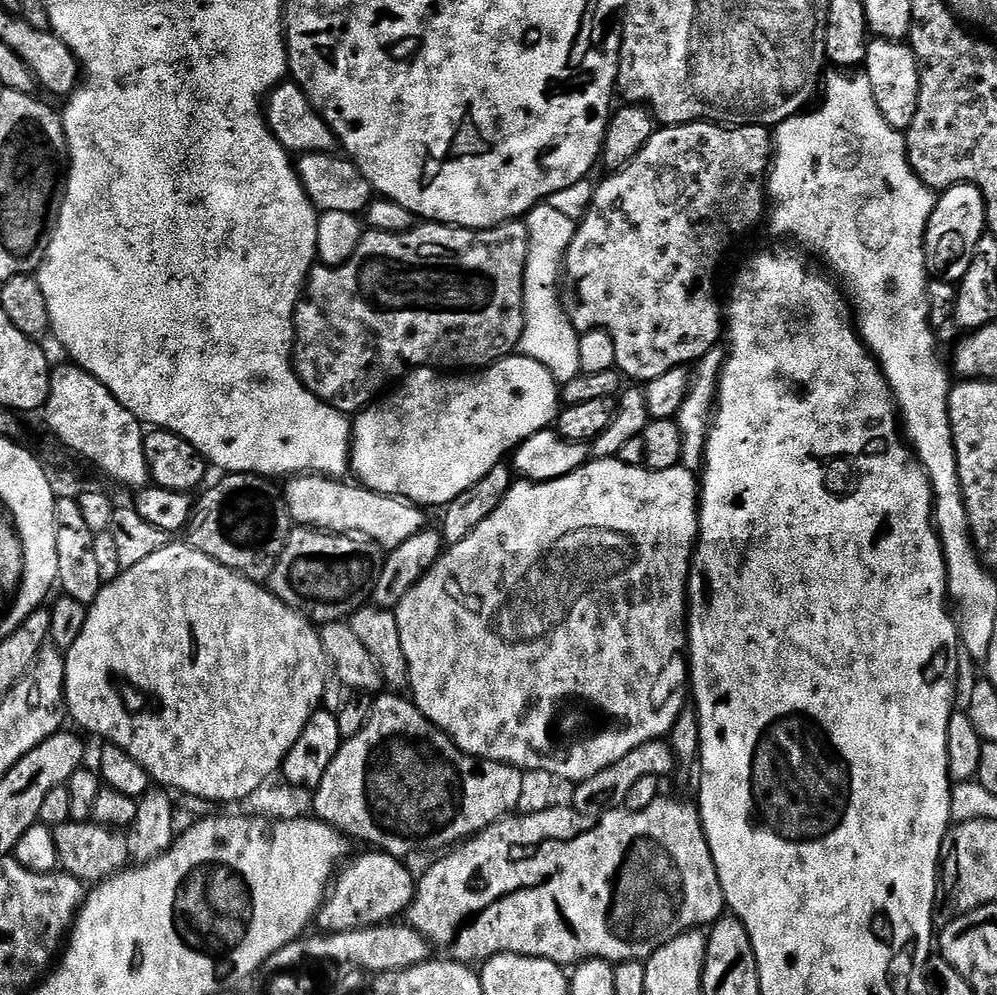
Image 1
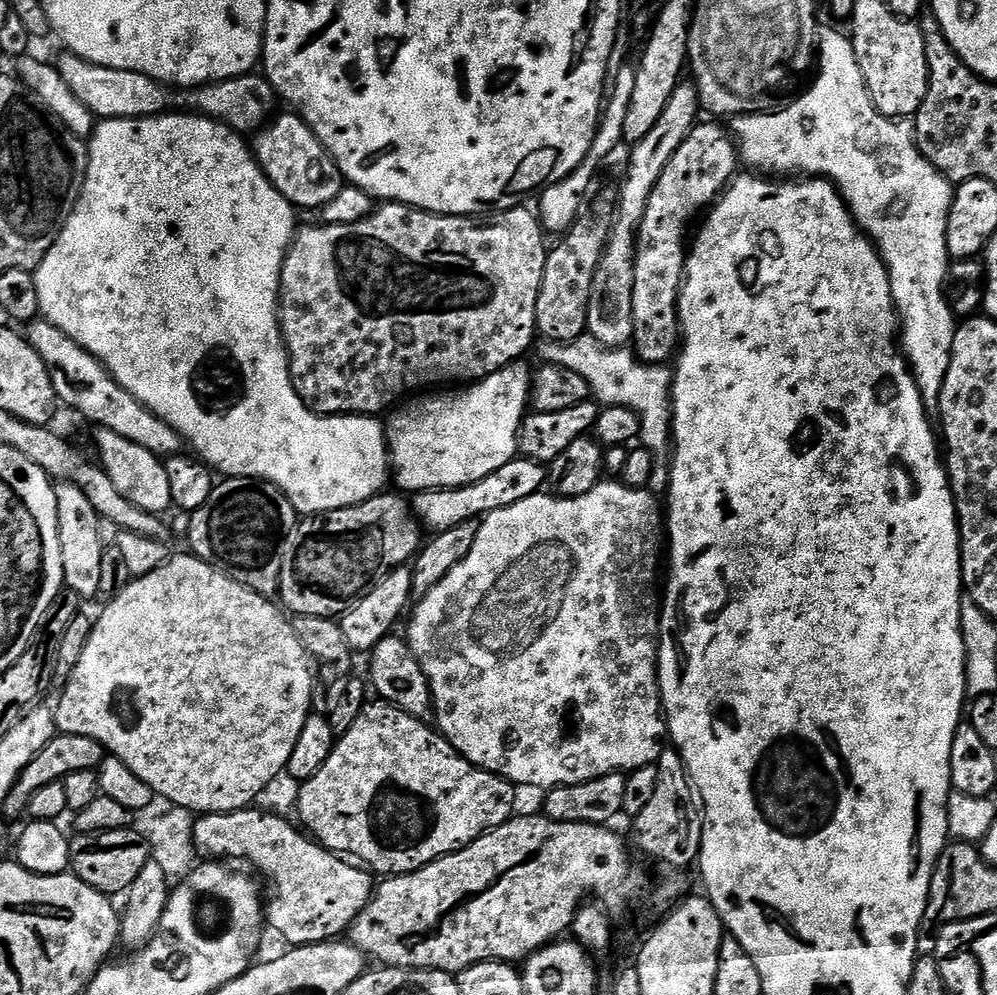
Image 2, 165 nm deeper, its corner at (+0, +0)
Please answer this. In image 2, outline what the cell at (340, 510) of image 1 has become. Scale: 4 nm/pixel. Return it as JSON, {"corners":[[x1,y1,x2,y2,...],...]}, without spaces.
{"corners":[[517,458,506,462,506,466,498,466,494,474,486,474,473,484,461,488,427,488,424,492,415,493,410,503,417,520,429,533,445,532,467,520,474,520,490,515,494,510,502,510,506,506,514,506,514,502,522,502,522,498,537,495,545,487,546,468,536,460]]}

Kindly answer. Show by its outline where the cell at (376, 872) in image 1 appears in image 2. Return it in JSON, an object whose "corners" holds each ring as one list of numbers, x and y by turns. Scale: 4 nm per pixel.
{"corners":[[249,806,241,812,201,815,196,820,192,837,201,853,209,852,212,855,209,857,212,858,233,856,236,860,248,859,268,878,271,888,269,894,268,891,266,894,266,924,285,940,285,945,324,944,327,940,343,937,358,918,358,914,362,914,362,910,372,901,374,876,371,871,341,858,335,852,329,852,323,844,309,838,290,821,291,819,263,811,259,807]]}

